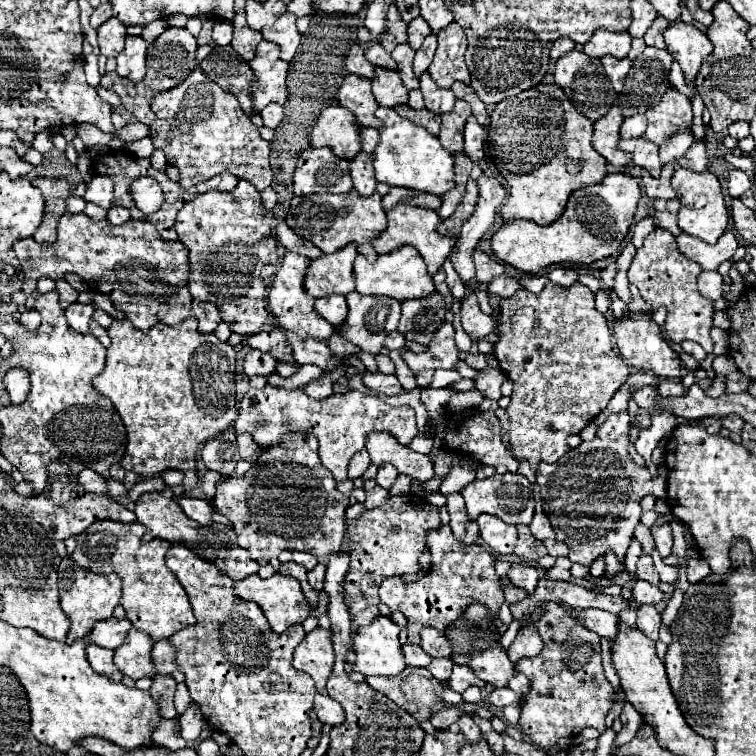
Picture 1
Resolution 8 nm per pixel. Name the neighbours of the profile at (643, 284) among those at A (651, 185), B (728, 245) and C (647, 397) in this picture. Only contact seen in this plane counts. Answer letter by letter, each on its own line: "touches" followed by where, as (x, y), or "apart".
A: apart
B: touches (686, 256)
C: apart

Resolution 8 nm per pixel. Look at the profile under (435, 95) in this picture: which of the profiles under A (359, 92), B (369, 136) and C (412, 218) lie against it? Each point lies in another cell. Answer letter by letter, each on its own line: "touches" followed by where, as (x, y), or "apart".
A: apart
B: apart
C: apart

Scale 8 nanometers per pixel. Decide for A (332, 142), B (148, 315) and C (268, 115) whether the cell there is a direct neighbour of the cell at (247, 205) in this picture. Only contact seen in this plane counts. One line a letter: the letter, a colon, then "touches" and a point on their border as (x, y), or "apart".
A: apart
B: touches (188, 288)
C: apart

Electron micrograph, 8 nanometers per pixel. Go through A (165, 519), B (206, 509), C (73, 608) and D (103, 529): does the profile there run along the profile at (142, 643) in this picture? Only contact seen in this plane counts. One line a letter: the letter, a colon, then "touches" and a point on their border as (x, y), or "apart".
A: apart
B: apart
C: apart
D: touches (146, 633)

